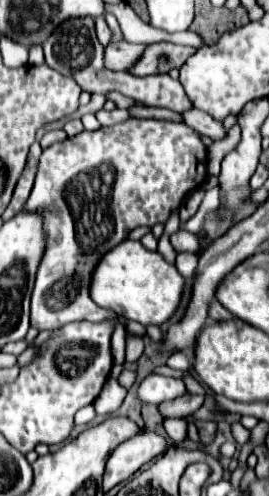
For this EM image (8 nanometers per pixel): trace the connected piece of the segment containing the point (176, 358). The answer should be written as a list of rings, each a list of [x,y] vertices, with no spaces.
[[[175,352],[169,356],[167,366],[173,370],[189,370],[189,358],[183,352]]]

